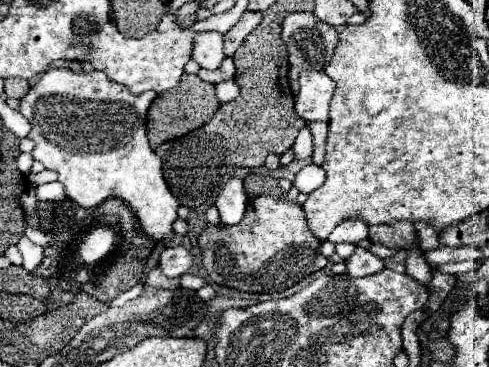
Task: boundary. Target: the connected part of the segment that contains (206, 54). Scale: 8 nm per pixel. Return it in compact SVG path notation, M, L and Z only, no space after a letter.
M198 33L192 47L192 59L202 69L218 69L224 61L224 47L222 47L222 35L220 33Z

